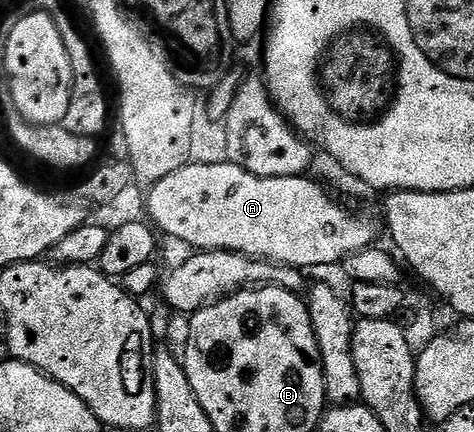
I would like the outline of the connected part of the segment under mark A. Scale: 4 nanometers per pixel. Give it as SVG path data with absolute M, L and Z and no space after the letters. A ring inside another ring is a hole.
M229 162L220 165L200 165L189 163L185 164L176 174L168 174L168 178L160 178L160 182L149 185L148 192L150 197L146 200L146 208L150 211L149 219L153 225L161 232L167 232L170 236L175 236L178 240L183 240L186 244L191 244L194 250L228 250L229 252L242 252L246 256L253 256L260 260L273 261L275 264L307 270L306 268L322 268L325 264L341 265L346 257L354 252L359 252L365 248L371 247L378 236L374 229L374 224L366 216L357 216L354 212L349 212L346 208L341 208L328 193L327 189L321 183L313 184L305 175L298 177L257 177L256 174L248 173L240 166Z

